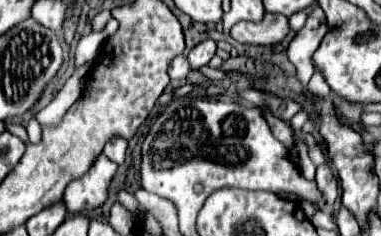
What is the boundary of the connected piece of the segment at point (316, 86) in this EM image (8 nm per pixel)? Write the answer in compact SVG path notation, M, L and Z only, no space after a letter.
M315 72L313 74L313 78L311 78L311 82L309 82L307 88L309 88L309 92L313 92L315 96L321 96L321 98L327 98L331 94L331 88L325 82L325 78L321 76L321 72Z

